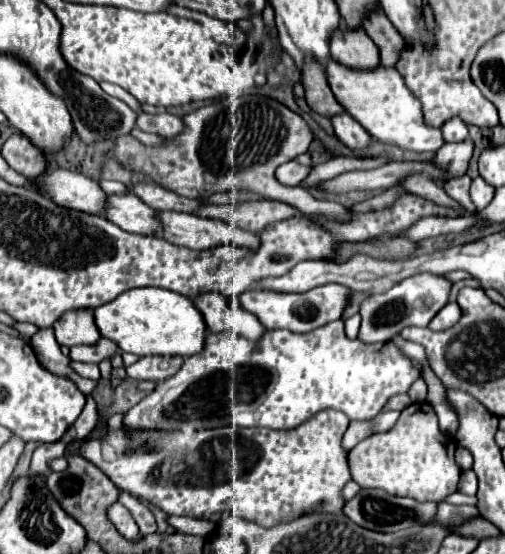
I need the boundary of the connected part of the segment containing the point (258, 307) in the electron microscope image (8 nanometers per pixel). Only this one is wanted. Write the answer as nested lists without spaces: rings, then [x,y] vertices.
[[[324,284],[324,286],[312,288],[308,292],[298,292],[298,294],[284,294],[284,292],[270,292],[270,290],[246,290],[244,294],[228,298],[228,300],[232,306],[244,308],[244,310],[256,314],[258,320],[268,330],[286,328],[292,332],[310,332],[332,320],[338,320],[348,302],[348,296],[350,296],[348,288],[344,288],[340,284]]]

